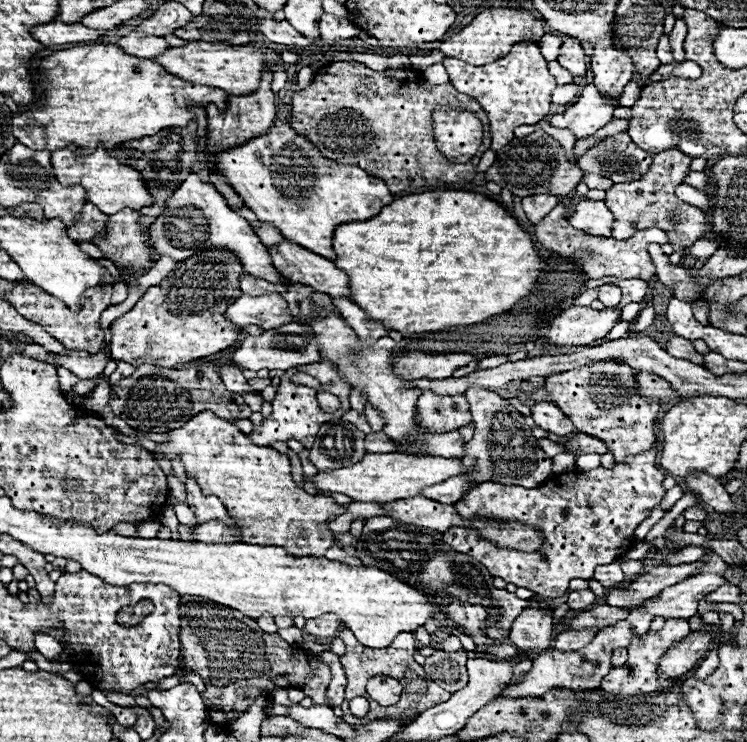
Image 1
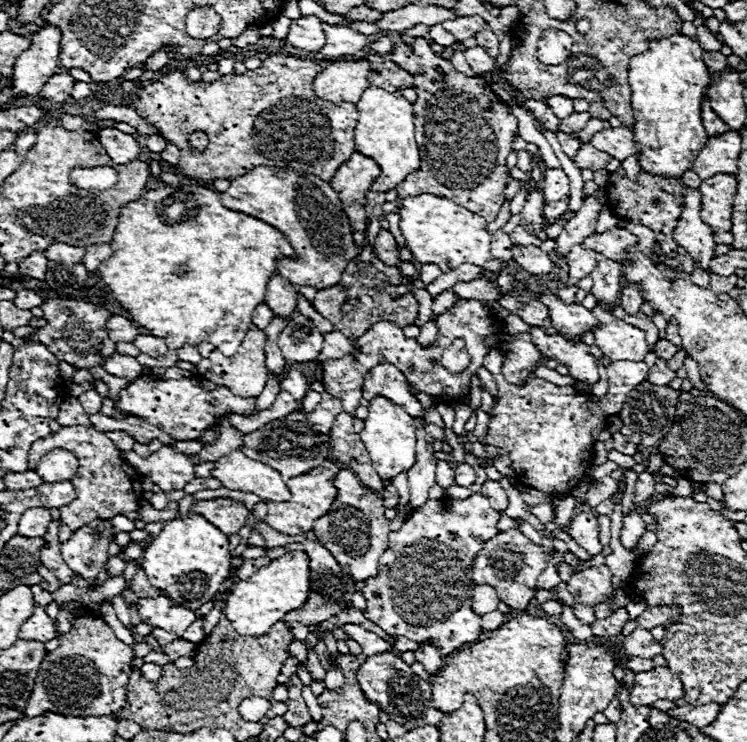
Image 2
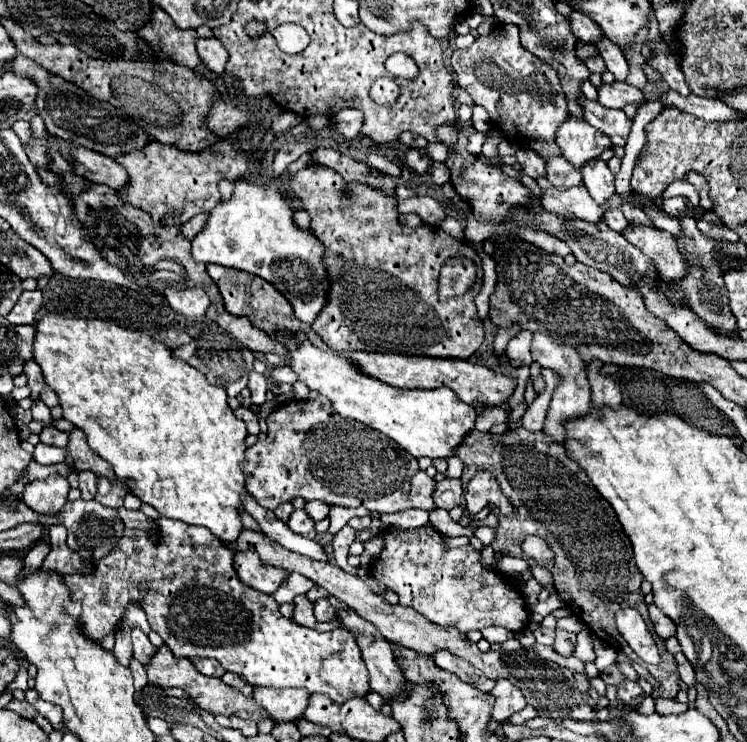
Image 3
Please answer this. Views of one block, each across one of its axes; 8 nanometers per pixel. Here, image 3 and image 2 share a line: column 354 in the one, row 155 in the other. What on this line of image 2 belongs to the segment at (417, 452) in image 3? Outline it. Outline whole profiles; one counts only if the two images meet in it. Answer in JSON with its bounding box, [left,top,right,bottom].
[354,86,420,192]

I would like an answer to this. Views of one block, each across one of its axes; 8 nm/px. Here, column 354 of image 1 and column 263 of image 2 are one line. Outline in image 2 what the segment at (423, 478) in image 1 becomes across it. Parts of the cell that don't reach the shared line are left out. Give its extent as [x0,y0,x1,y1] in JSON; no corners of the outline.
[212,450,290,502]

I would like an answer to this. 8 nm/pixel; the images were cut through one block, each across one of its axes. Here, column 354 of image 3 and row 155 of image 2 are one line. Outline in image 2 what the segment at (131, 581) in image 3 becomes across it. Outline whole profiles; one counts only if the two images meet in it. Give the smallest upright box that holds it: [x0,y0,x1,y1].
[628,32,712,178]

